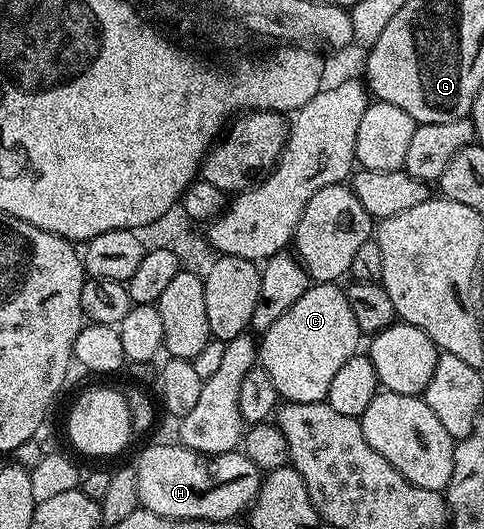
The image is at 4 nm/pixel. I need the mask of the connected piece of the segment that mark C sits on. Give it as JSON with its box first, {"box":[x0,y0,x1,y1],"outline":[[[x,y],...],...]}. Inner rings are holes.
{"box":[257,282,361,402],"outline":[[[334,282],[313,284],[268,330],[262,331],[257,358],[269,372],[273,388],[287,402],[325,402],[329,384],[341,364],[360,349],[361,335],[357,320],[349,309],[346,289]],[[263,338],[263,342],[262,342]]]}

